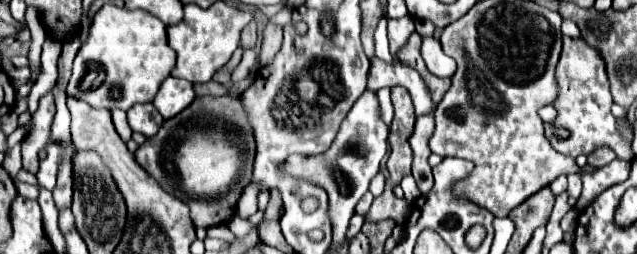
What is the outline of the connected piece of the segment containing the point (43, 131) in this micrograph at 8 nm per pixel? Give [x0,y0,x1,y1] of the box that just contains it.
[23,92,55,174]

